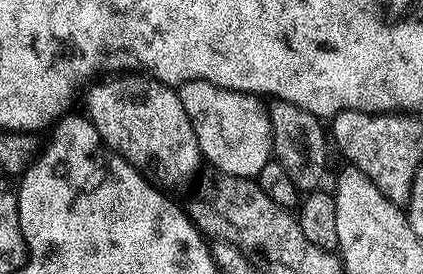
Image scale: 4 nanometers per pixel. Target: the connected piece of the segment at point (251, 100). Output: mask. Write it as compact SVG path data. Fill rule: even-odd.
M203 79L180 84L176 88L187 117L195 129L199 149L206 164L214 163L221 175L254 178L271 161L273 133L269 108L258 96L245 91L233 91Z

